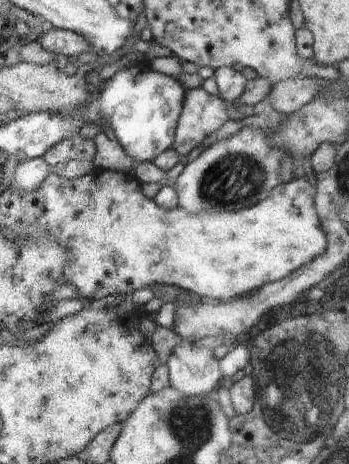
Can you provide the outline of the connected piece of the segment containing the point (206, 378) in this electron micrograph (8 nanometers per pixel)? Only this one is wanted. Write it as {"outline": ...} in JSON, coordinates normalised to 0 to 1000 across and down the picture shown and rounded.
{"outline":[[[521,733],[507,741],[473,787],[487,832],[519,851],[593,851],[628,834],[628,819],[639,813],[610,754],[542,735]]]}

